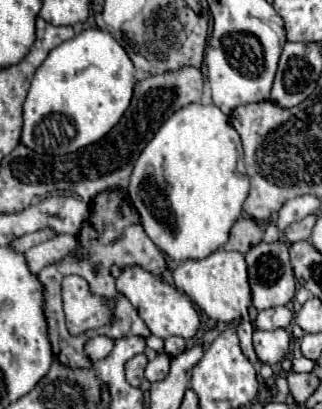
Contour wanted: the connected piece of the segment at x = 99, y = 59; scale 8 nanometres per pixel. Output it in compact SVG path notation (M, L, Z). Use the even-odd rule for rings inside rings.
M91 29L75 35L73 39L61 43L53 49L47 59L37 69L31 89L23 105L23 135L21 143L41 155L67 155L81 147L97 143L105 137L123 117L129 107L135 87L135 69L125 49L111 37L109 31Z

